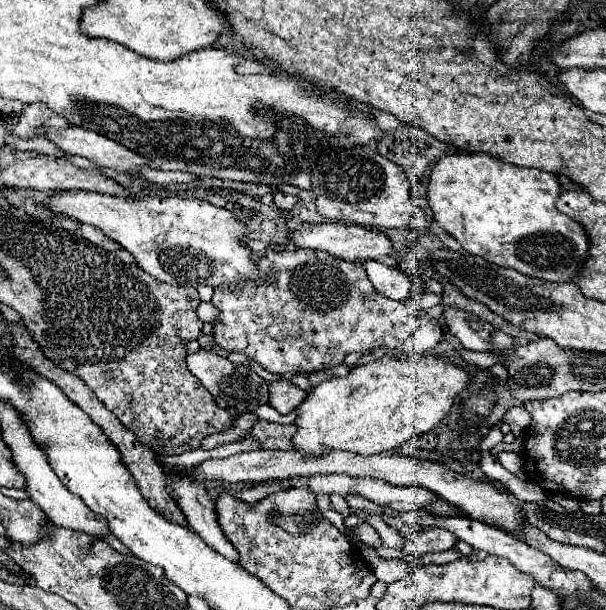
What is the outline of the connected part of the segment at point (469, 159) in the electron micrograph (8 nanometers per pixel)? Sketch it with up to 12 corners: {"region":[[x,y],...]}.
{"region":[[448,154],[428,204],[474,256],[576,282],[590,250],[556,174]]}

